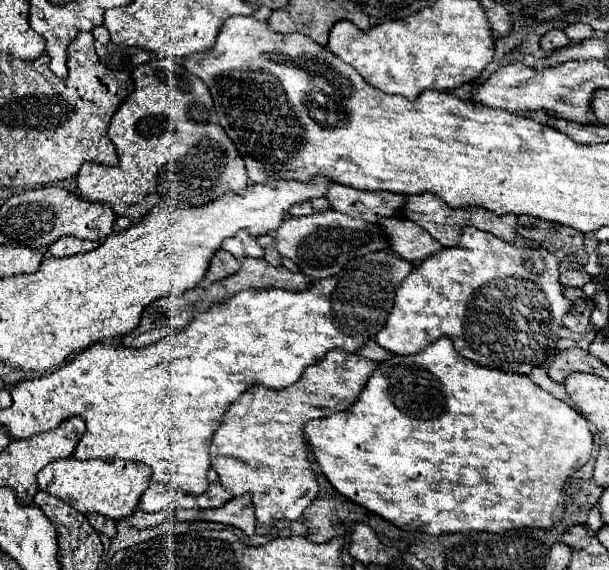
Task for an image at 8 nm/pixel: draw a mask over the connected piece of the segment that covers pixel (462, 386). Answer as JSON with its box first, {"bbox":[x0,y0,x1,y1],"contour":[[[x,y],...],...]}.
{"bbox":[304,337,592,535],"contour":[[[448,337],[434,341],[430,347],[426,347],[426,351],[418,355],[394,355],[386,361],[380,361],[378,371],[370,375],[370,379],[366,381],[358,399],[350,405],[350,409],[334,413],[330,417],[308,421],[304,427],[304,435],[308,439],[308,445],[312,447],[316,463],[320,465],[322,473],[338,493],[362,505],[370,513],[384,517],[386,521],[394,523],[400,529],[406,531],[416,529],[430,535],[462,533],[462,531],[498,533],[518,527],[552,527],[564,517],[564,485],[568,477],[572,475],[572,471],[582,467],[592,453],[592,431],[588,427],[588,421],[574,407],[552,397],[550,393],[534,385],[526,375],[508,375],[496,369],[484,369],[468,361],[466,357],[456,353],[452,339]]]}

